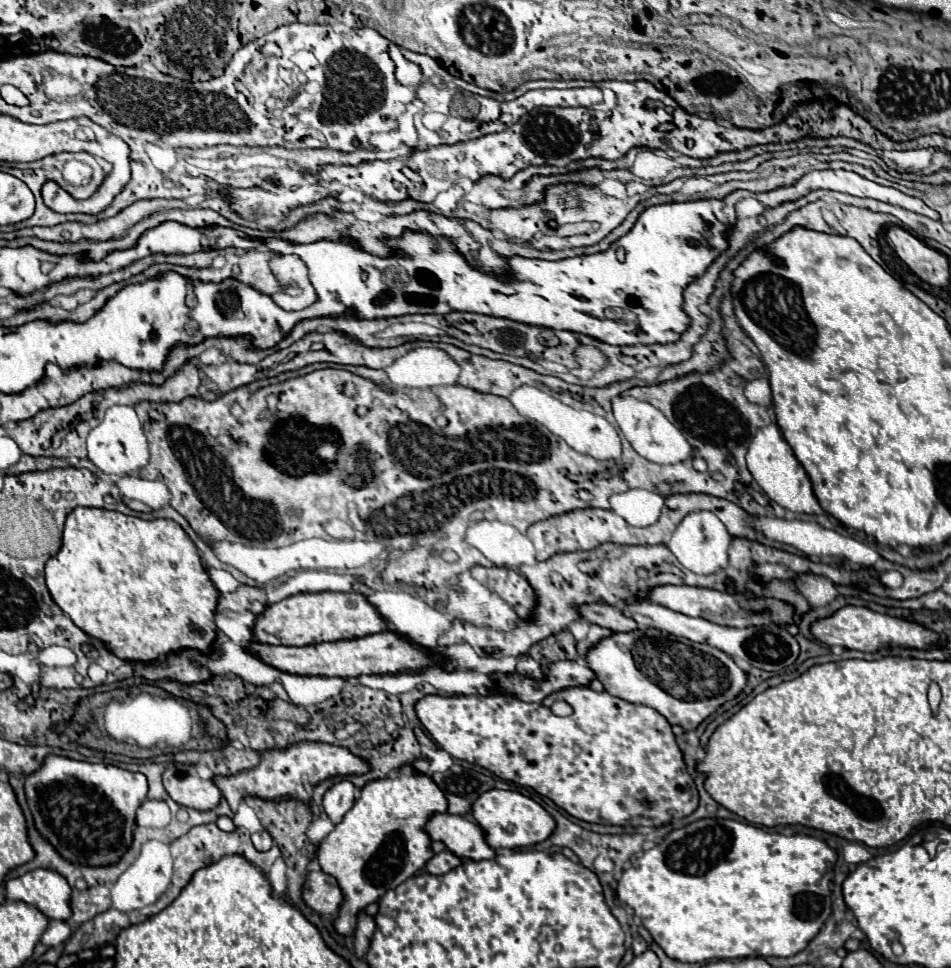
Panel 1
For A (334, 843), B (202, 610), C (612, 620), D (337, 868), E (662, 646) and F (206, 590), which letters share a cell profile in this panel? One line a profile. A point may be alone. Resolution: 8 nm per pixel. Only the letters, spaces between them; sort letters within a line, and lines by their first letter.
A D
B F
C
E

